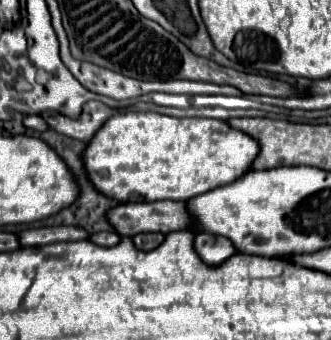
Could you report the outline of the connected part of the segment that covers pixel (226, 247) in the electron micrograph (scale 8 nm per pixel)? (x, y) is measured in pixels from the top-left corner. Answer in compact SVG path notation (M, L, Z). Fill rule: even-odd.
M197 232L193 238L193 248L197 256L207 264L207 266L219 266L231 256L239 254L239 250L231 244L229 238L217 236L217 234L207 234L207 232Z

